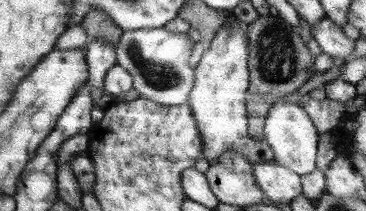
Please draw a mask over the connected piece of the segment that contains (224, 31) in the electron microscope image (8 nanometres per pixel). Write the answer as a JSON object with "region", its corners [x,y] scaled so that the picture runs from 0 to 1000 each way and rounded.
{"region":[[[645,90],[604,114],[601,133],[582,161],[577,194],[557,223],[552,261],[536,303],[533,360],[525,431],[519,431],[508,488],[525,517],[536,569],[536,592],[549,630],[552,739],[568,763],[571,782],[590,768],[590,744],[612,716],[642,711],[664,735],[667,754],[683,777],[716,777],[746,758],[743,706],[721,673],[691,668],[678,645],[678,531],[675,531],[675,441],[678,441],[678,265],[680,213],[678,175],[669,156],[675,123]]]}

